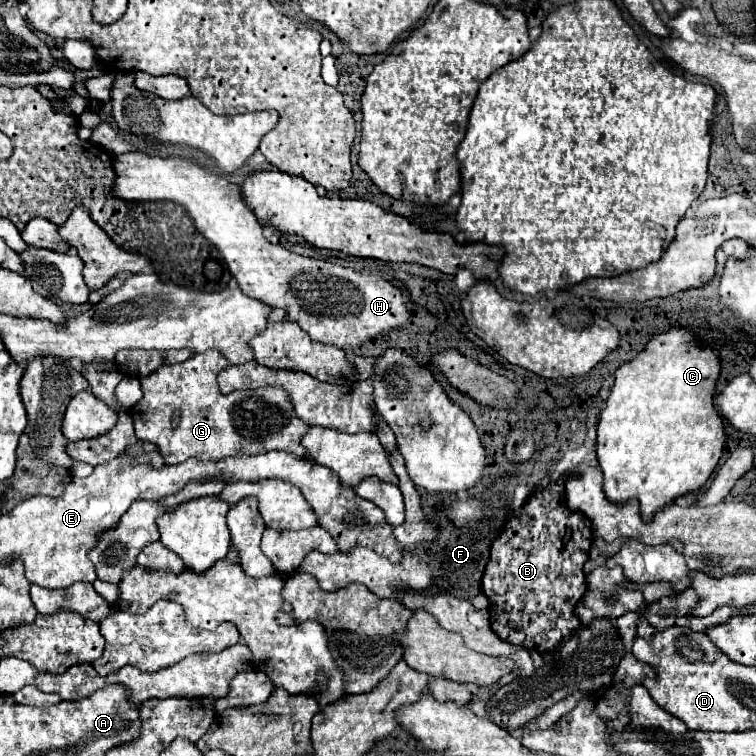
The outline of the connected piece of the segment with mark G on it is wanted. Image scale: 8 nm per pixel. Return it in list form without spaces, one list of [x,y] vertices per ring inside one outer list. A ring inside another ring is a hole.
[[[215,349],[193,355],[189,361],[177,365],[165,365],[153,371],[151,375],[141,379],[143,397],[129,409],[135,425],[135,435],[141,441],[149,441],[159,447],[165,463],[183,463],[189,457],[197,457],[201,461],[219,461],[229,455],[257,455],[265,451],[287,451],[297,457],[305,457],[305,449],[301,447],[301,435],[309,425],[301,423],[289,403],[289,397],[283,389],[265,387],[257,391],[233,391],[229,395],[221,395],[217,387],[217,373],[225,369],[229,361]],[[179,413],[179,423],[173,427],[173,415]]]

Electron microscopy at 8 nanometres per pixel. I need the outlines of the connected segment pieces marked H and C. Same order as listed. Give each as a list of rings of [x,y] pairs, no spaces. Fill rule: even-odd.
[[[145,153],[117,155],[113,169],[117,175],[113,193],[117,197],[125,201],[173,201],[185,207],[197,231],[219,249],[241,291],[269,307],[285,309],[285,319],[299,323],[313,341],[353,349],[381,331],[401,327],[409,319],[401,291],[383,277],[363,275],[271,245],[263,237],[257,217],[243,203],[239,187],[221,175],[187,159],[161,159]]]
[[[669,329],[655,335],[637,357],[617,369],[615,385],[605,401],[605,409],[601,411],[597,425],[597,461],[605,477],[603,491],[611,503],[627,503],[635,497],[641,505],[641,519],[653,521],[657,509],[663,509],[677,497],[705,485],[705,479],[697,475],[707,473],[705,477],[709,479],[723,455],[725,443],[721,417],[713,407],[713,391],[719,369],[717,353],[699,347],[693,341],[693,335],[685,329]]]

